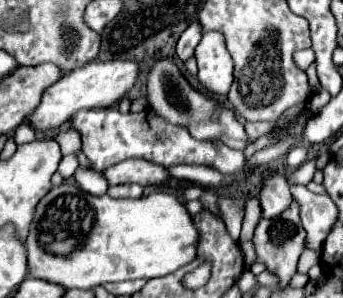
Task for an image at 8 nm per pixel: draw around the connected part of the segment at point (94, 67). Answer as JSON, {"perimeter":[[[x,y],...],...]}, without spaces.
{"perimeter":[[[92,60],[88,64],[84,64],[82,68],[72,70],[70,74],[64,74],[60,78],[60,82],[52,84],[44,96],[42,102],[38,106],[38,110],[34,110],[30,114],[30,124],[36,130],[52,130],[64,122],[68,122],[72,118],[74,112],[78,110],[92,110],[92,108],[110,108],[116,102],[120,102],[124,98],[124,94],[128,94],[134,84],[138,82],[140,76],[140,64],[134,60]]]}

